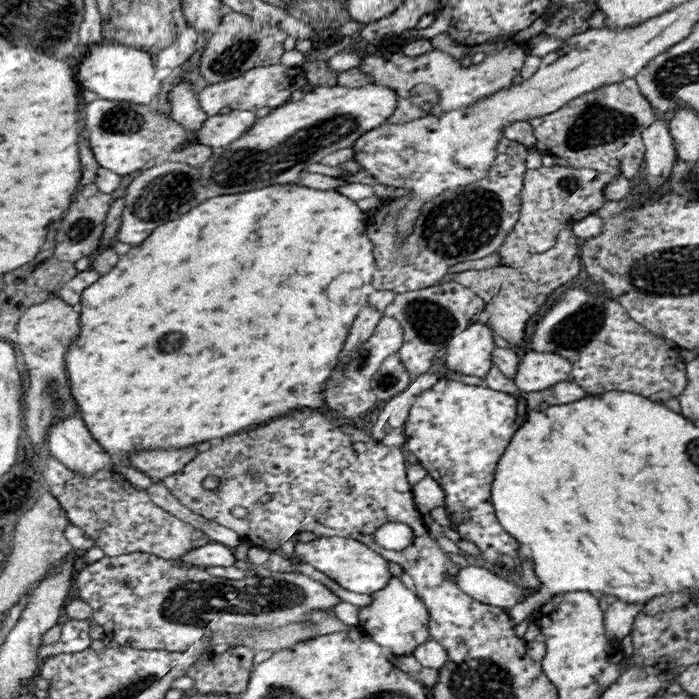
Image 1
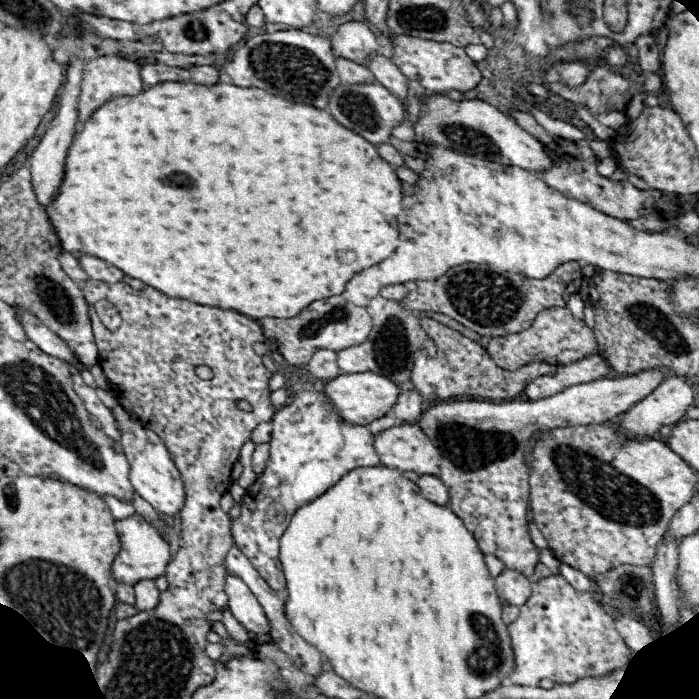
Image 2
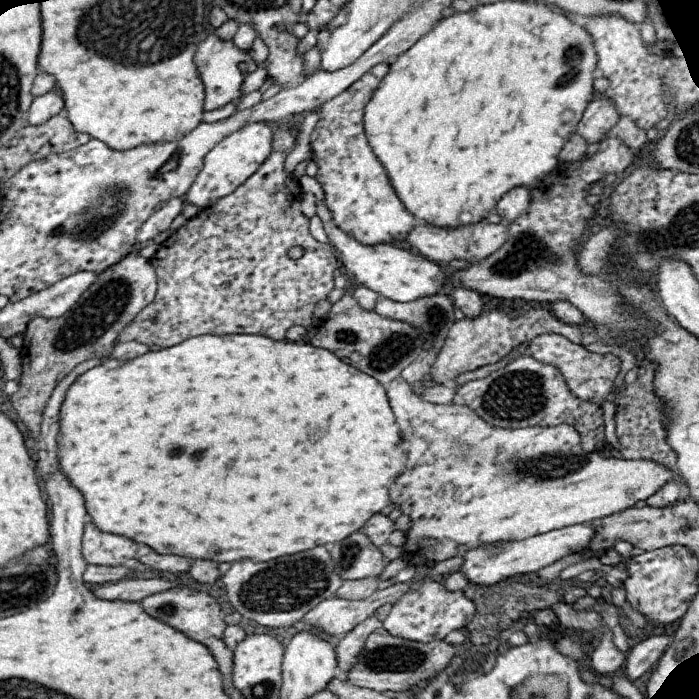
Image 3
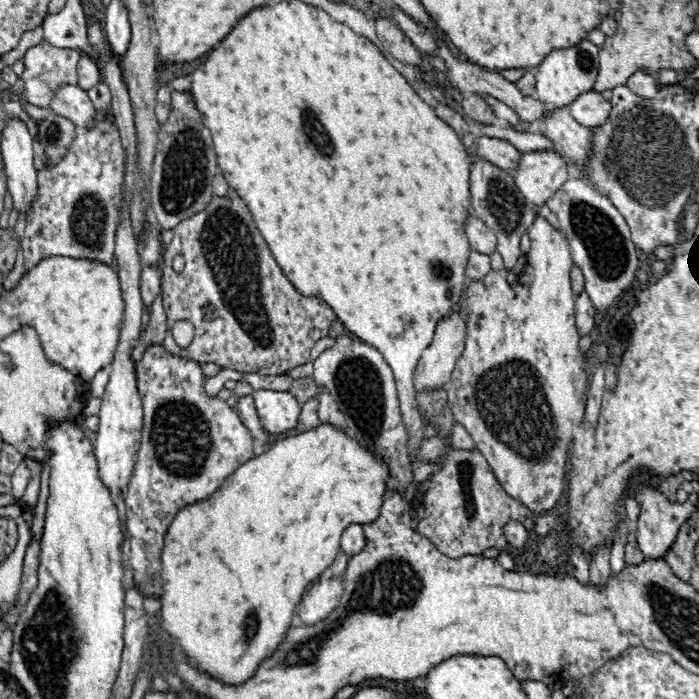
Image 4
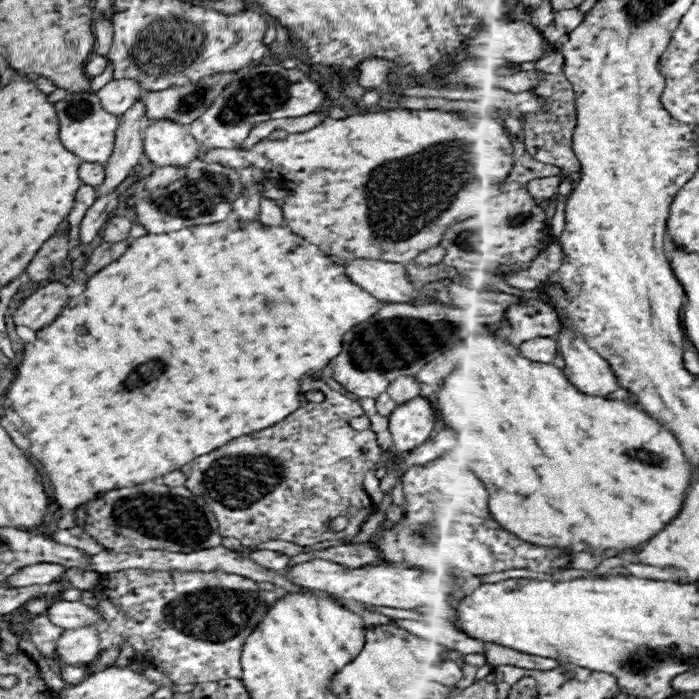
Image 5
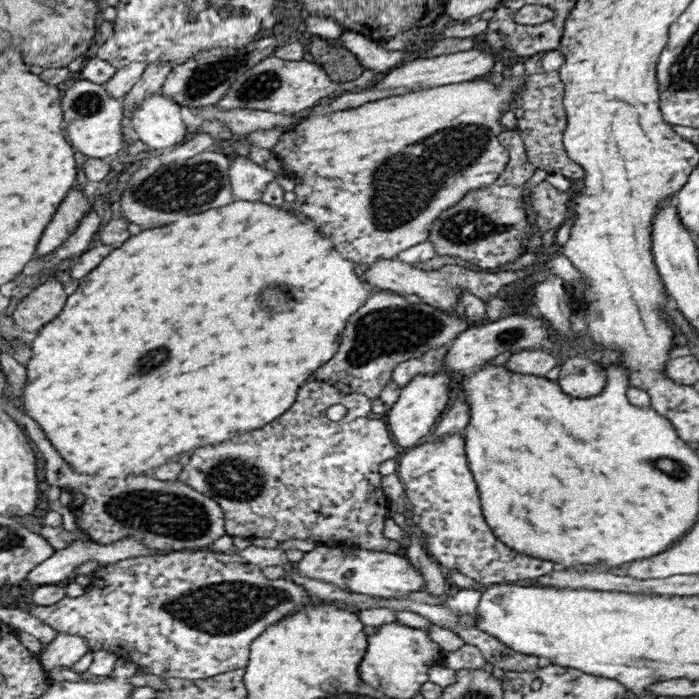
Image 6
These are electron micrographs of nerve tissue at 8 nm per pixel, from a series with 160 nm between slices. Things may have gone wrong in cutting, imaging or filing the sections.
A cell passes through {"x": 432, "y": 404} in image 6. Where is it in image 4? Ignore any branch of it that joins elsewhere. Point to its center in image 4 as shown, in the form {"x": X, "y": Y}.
{"x": 278, "y": 411}

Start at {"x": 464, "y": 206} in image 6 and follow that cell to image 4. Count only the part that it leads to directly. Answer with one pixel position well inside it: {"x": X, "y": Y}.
{"x": 462, "y": 508}

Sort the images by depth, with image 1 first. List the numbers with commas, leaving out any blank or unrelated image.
1, 2, 3, 6, 5, 4

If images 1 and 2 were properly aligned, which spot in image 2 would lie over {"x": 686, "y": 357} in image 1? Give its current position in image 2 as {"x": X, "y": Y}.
{"x": 533, "y": 542}

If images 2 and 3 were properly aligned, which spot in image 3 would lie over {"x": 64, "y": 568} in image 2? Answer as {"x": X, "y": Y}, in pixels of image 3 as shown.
{"x": 153, "y": 56}

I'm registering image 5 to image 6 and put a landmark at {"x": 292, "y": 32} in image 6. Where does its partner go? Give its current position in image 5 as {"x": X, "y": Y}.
{"x": 295, "y": 39}

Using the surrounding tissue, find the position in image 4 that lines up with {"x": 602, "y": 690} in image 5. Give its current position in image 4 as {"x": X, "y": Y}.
{"x": 10, "y": 613}

